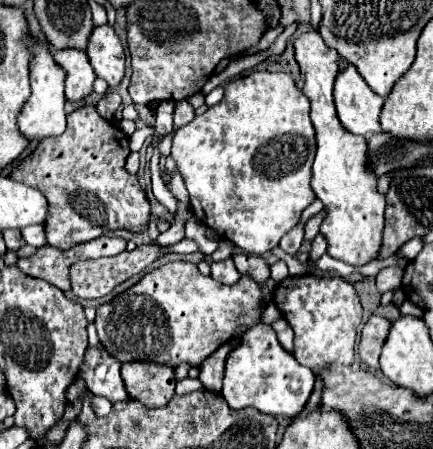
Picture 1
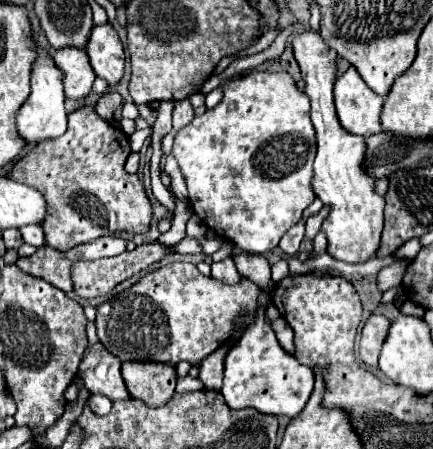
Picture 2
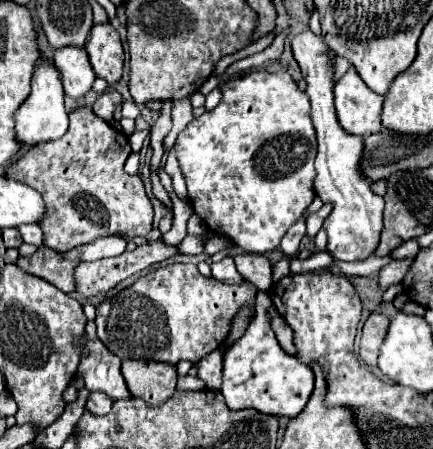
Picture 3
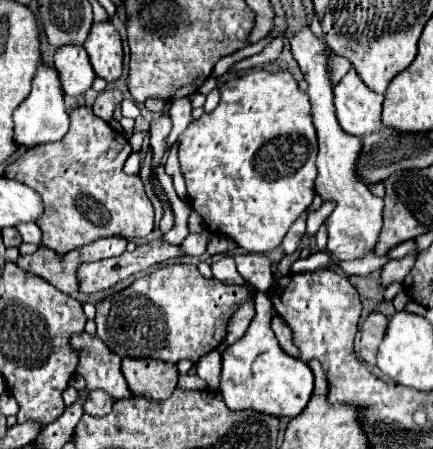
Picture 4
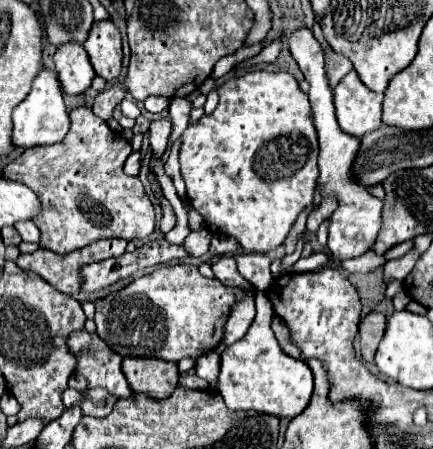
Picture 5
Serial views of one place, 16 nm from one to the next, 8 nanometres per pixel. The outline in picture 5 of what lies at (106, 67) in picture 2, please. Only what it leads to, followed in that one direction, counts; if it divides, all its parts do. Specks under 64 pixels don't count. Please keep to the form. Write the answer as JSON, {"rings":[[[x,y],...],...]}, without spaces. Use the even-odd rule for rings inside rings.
{"rings":[[[112,20],[94,22],[84,48],[90,56],[90,62],[98,76],[106,82],[112,82],[122,72],[122,42],[120,32],[112,24]]]}

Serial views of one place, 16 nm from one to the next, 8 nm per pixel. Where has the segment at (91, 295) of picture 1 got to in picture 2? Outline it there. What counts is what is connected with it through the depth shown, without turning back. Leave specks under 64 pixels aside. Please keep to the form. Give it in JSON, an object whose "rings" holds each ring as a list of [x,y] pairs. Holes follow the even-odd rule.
{"rings":[[[158,242],[152,244],[142,244],[136,246],[136,250],[132,252],[122,252],[120,256],[112,256],[112,258],[100,258],[100,260],[88,260],[88,262],[76,262],[72,266],[72,284],[74,284],[74,294],[78,294],[80,298],[98,298],[108,294],[110,290],[114,290],[114,286],[118,286],[120,282],[124,282],[126,278],[146,270],[150,264],[158,262],[160,258],[164,258],[168,254],[166,246],[160,246]]]}

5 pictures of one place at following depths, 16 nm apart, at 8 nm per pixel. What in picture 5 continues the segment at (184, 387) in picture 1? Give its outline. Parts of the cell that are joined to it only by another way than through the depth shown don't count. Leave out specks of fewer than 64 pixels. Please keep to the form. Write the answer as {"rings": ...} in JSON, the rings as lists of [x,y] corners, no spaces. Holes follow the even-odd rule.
{"rings":[[[180,375],[179,384],[193,390],[208,390],[209,384],[197,375]]]}

